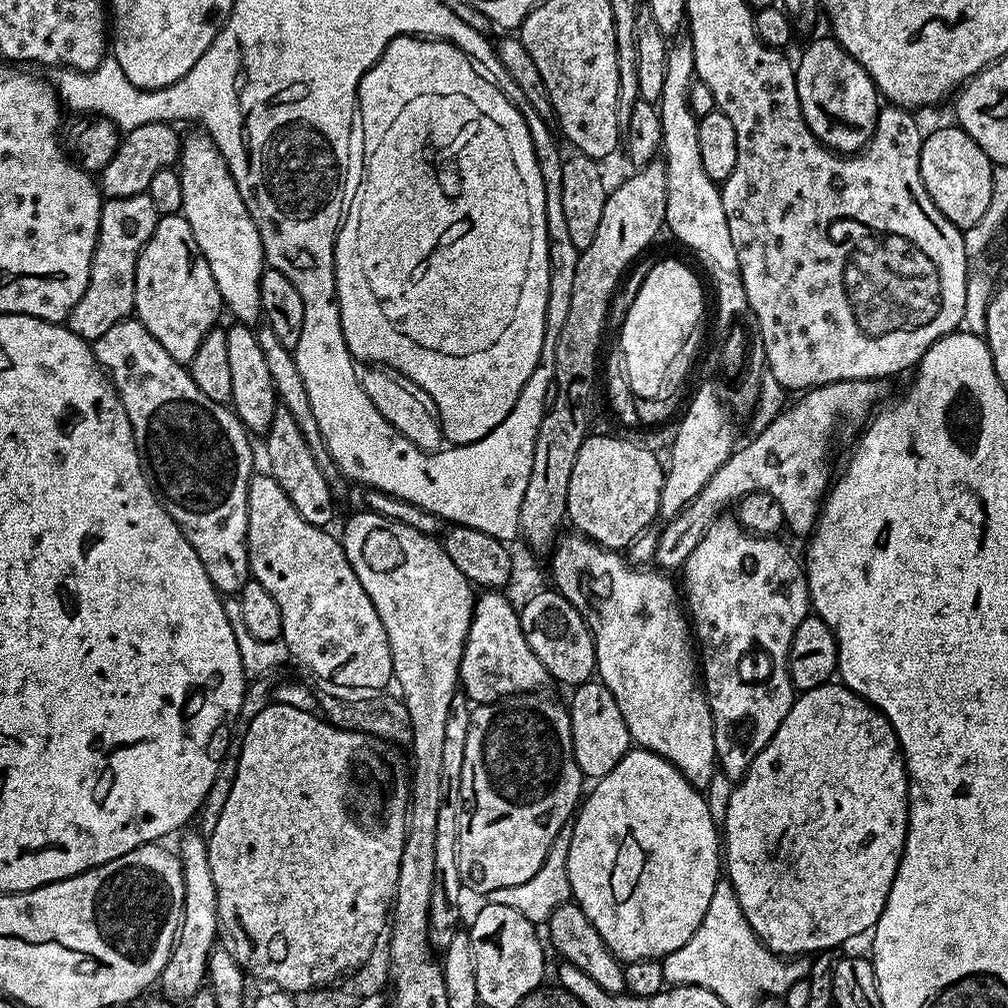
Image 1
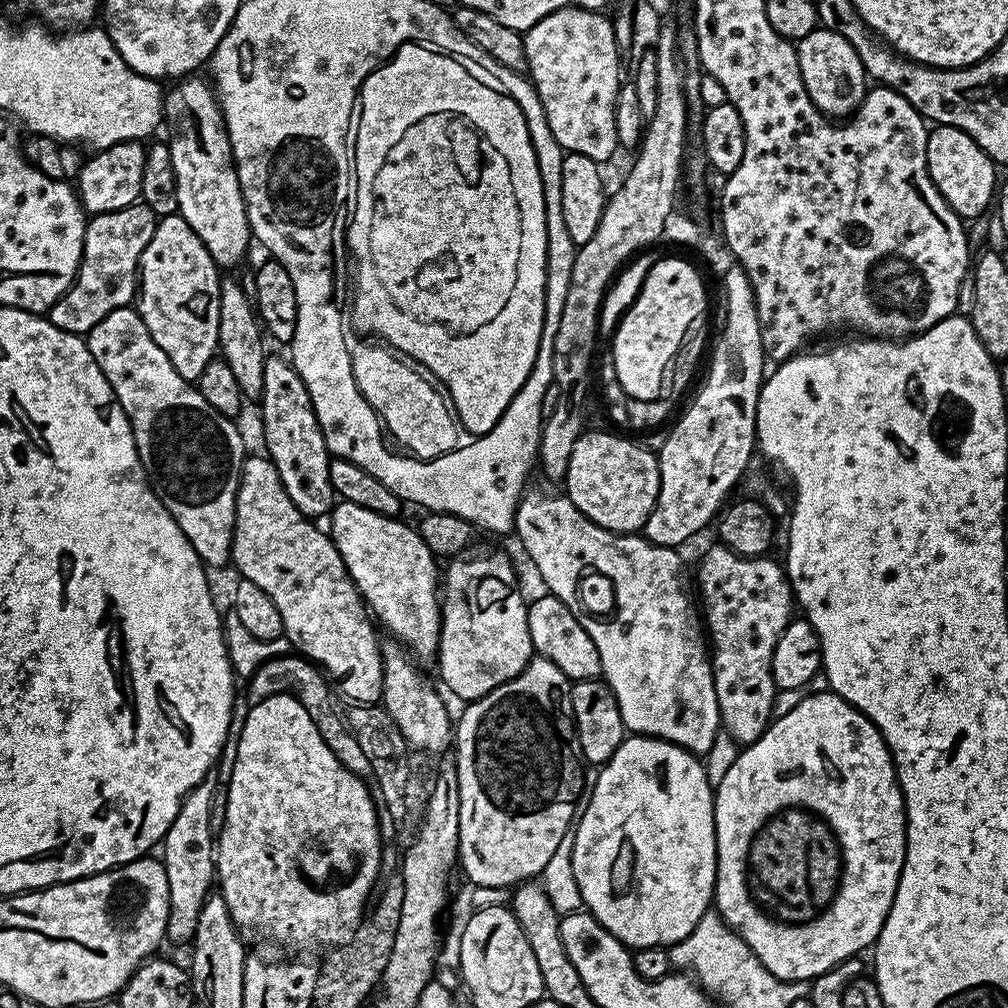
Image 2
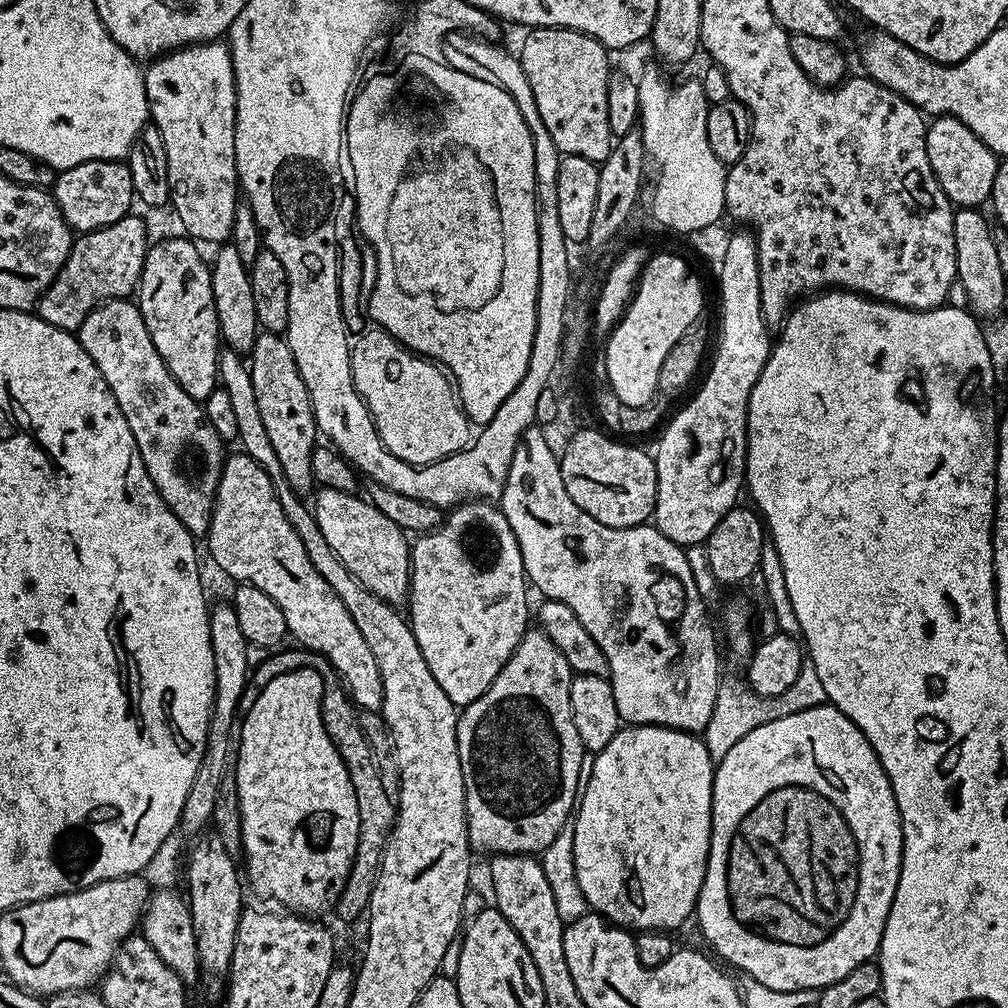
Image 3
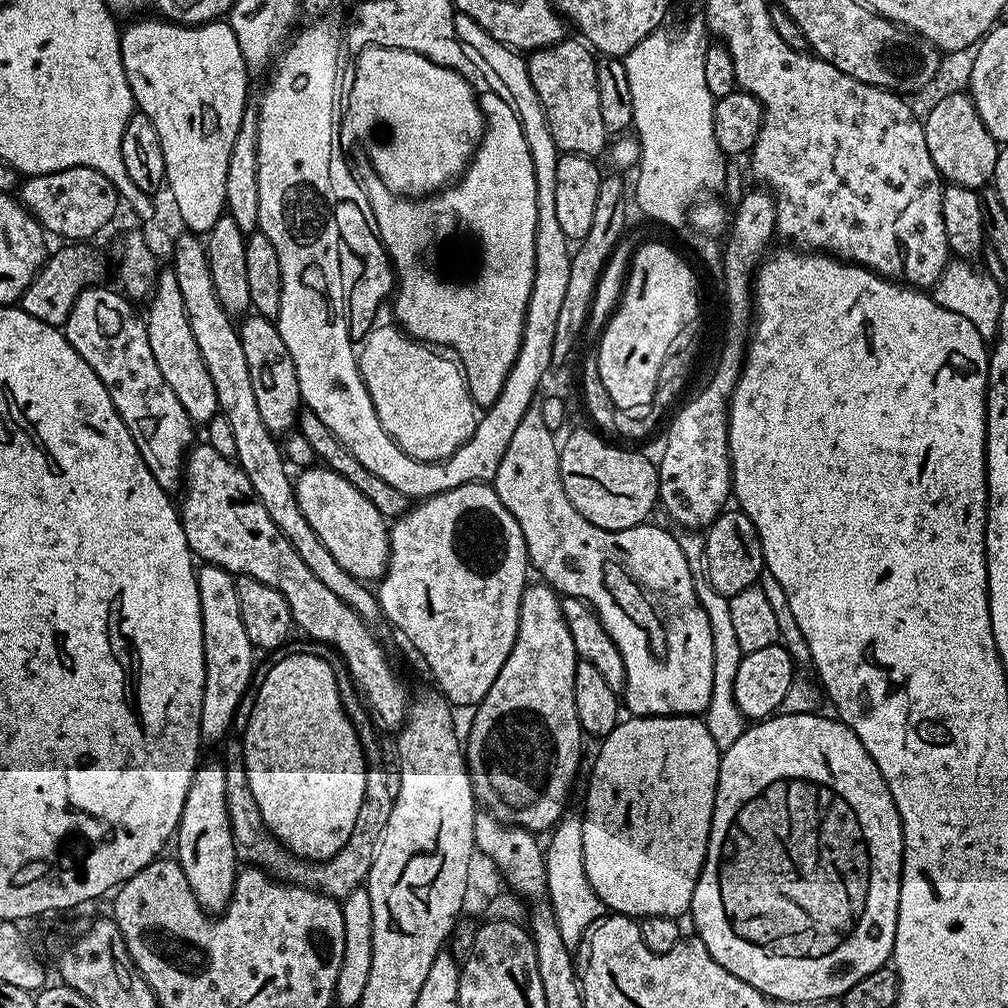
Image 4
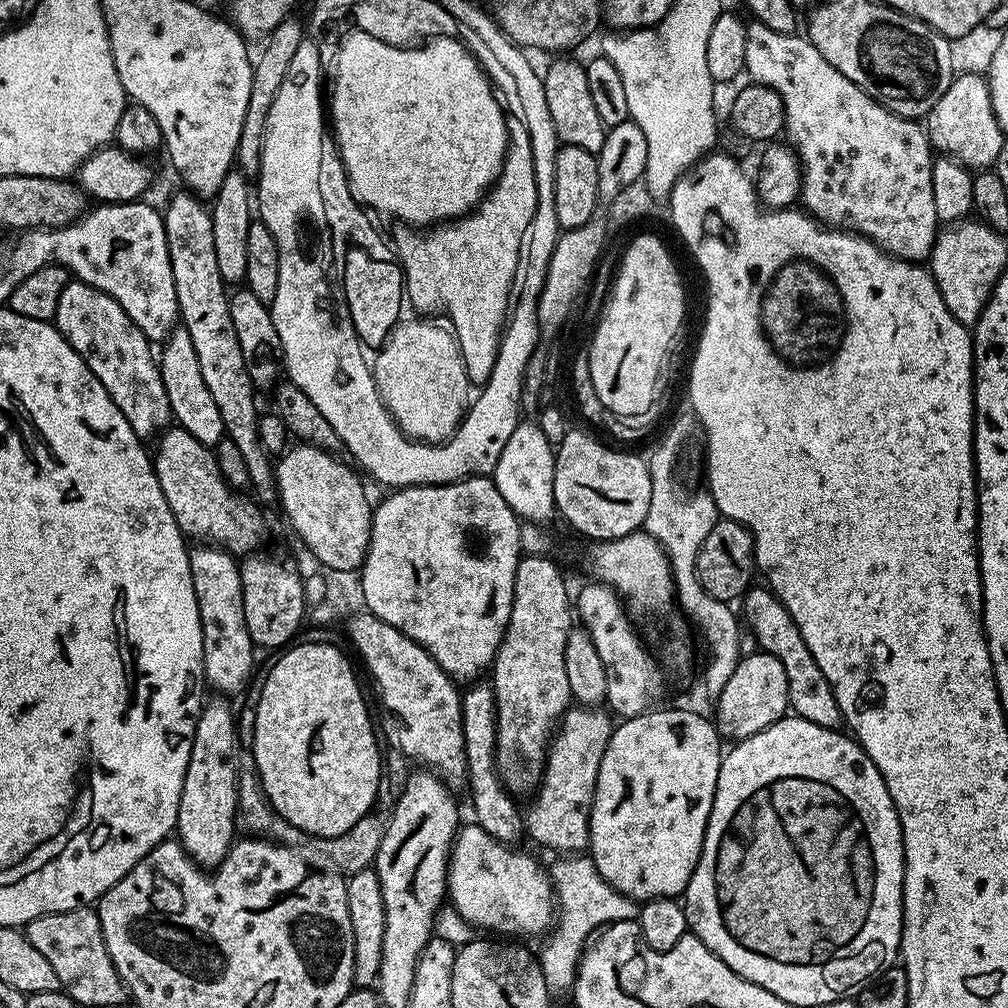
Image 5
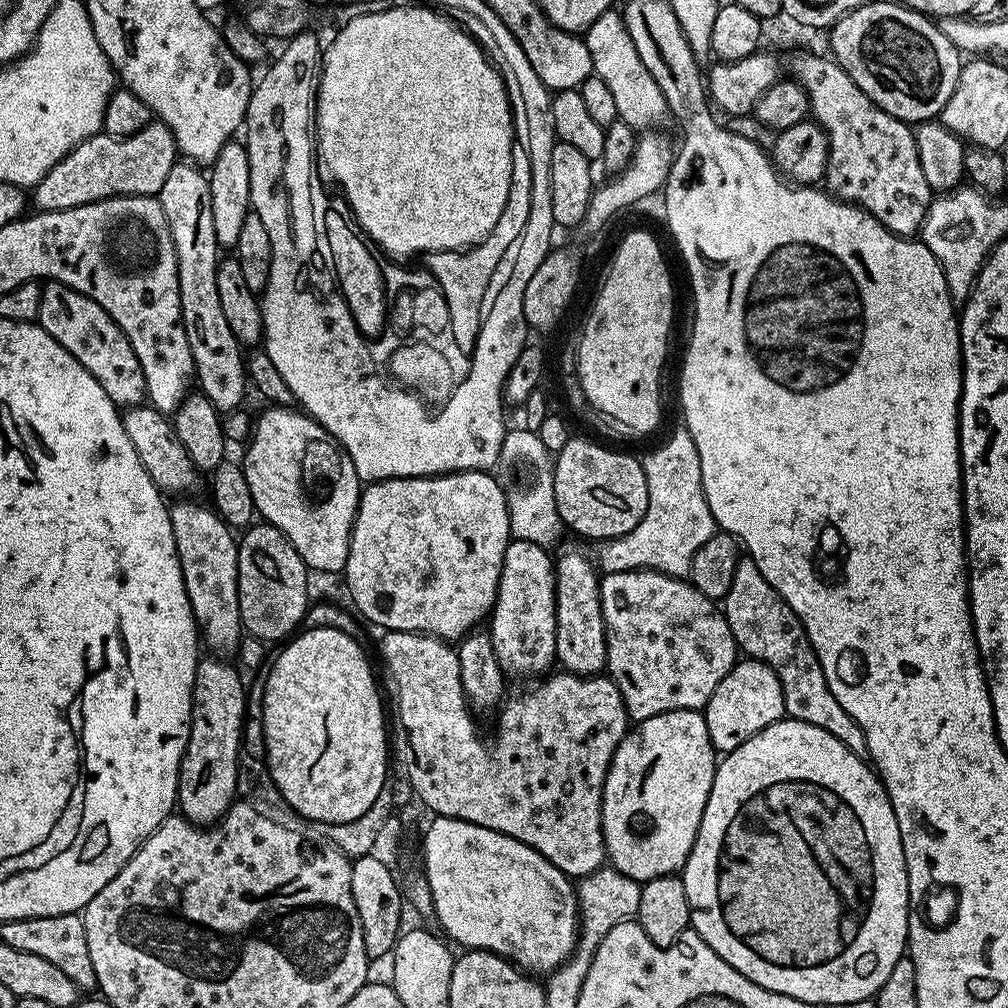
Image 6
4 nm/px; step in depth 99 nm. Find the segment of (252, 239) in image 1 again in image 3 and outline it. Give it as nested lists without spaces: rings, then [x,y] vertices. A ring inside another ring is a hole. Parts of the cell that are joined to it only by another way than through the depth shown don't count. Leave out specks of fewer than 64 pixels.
[[[209,42],[206,44],[190,44],[186,48],[178,48],[174,52],[166,52],[163,56],[157,56],[143,69],[144,89],[148,99],[148,110],[151,123],[162,134],[162,142],[166,146],[166,166],[168,167],[168,177],[170,178],[171,207],[176,207],[176,216],[180,219],[180,224],[185,233],[193,241],[201,242],[205,240],[211,246],[219,246],[232,235],[234,226],[235,210],[238,203],[238,181],[236,179],[236,151],[234,150],[234,134],[236,133],[236,71],[232,65],[232,49],[224,42]]]

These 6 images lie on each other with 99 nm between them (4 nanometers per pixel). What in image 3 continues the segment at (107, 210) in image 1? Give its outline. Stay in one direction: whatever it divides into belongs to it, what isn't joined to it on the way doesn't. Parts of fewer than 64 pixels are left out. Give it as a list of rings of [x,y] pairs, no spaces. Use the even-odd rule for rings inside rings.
[[[136,215],[123,216],[118,218],[118,222],[110,222],[110,226],[102,226],[93,232],[79,233],[73,239],[70,254],[58,270],[54,282],[50,282],[50,286],[36,301],[34,305],[35,315],[50,322],[50,326],[58,326],[62,330],[75,333],[99,304],[105,304],[107,300],[123,300],[131,297],[137,291],[144,259],[150,247],[148,228],[144,225],[143,218]]]

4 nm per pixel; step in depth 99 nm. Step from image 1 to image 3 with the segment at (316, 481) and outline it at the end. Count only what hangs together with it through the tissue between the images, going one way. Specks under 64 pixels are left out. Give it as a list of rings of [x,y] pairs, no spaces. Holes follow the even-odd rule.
[[[261,331],[250,353],[250,371],[254,398],[258,398],[258,410],[266,425],[266,435],[274,445],[274,454],[278,454],[278,463],[282,466],[286,482],[298,494],[311,493],[316,484],[312,473],[312,455],[318,447],[318,429],[306,382],[302,382],[298,362],[294,362],[287,339],[274,332]]]

